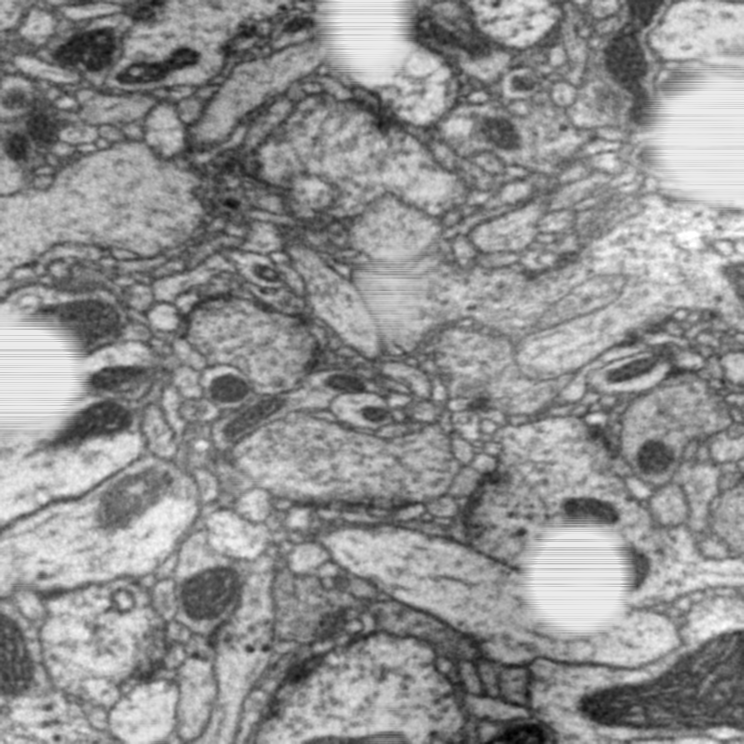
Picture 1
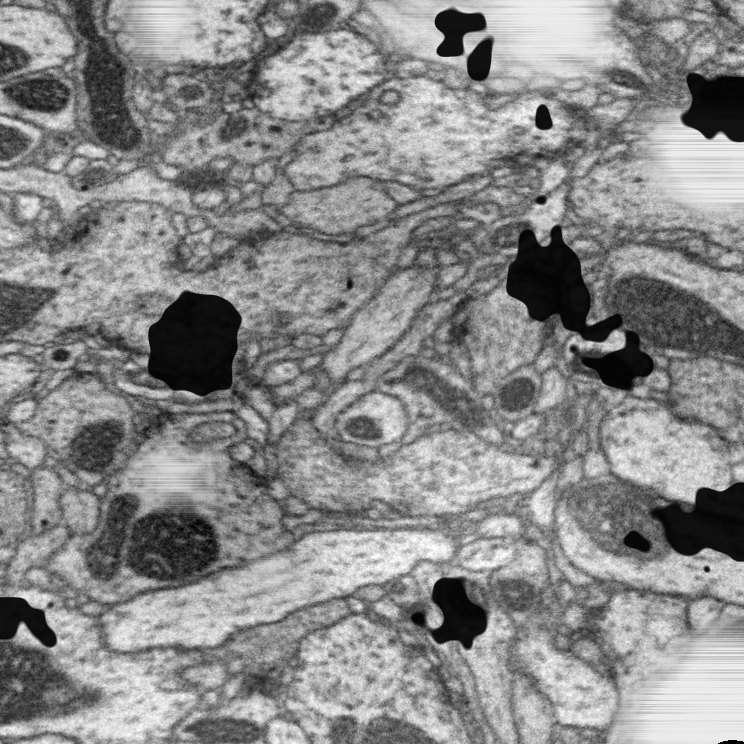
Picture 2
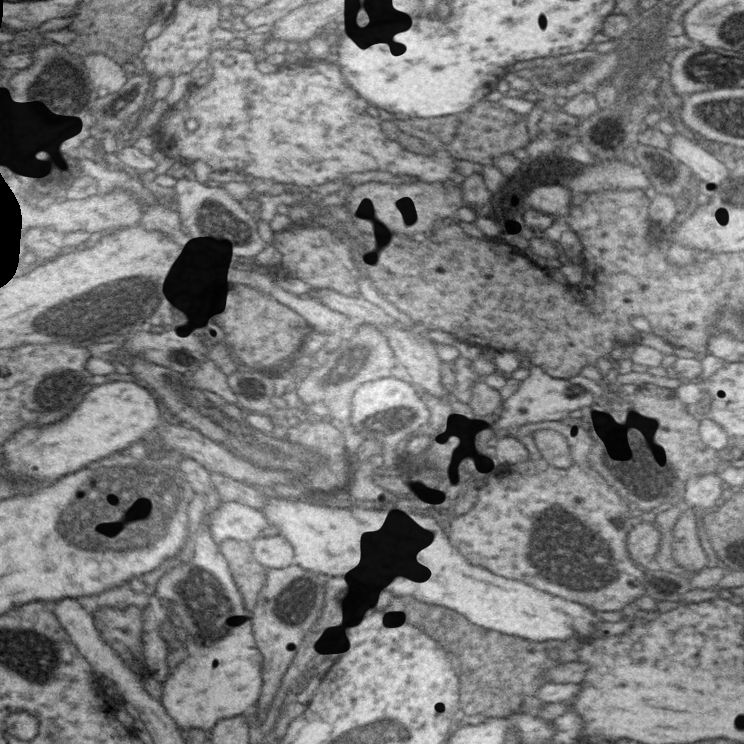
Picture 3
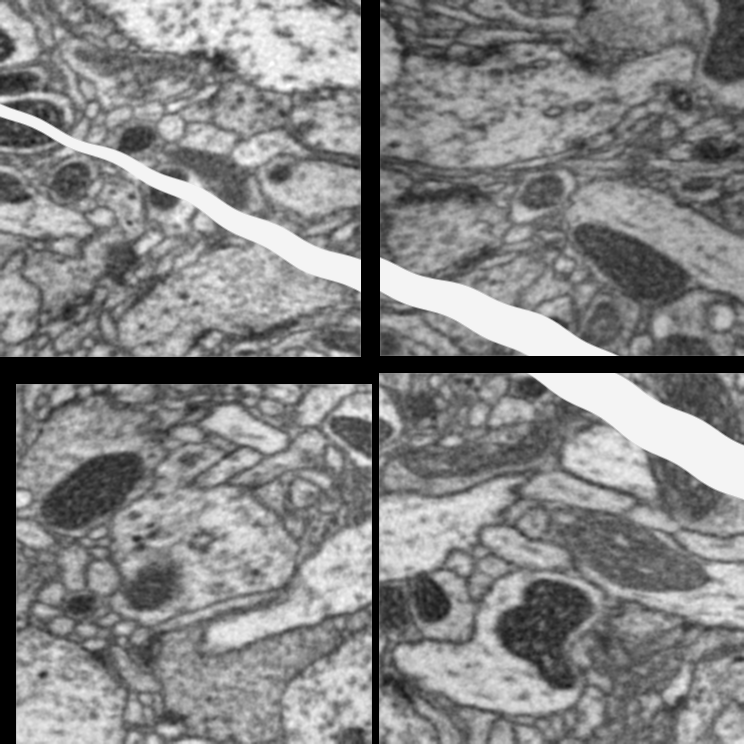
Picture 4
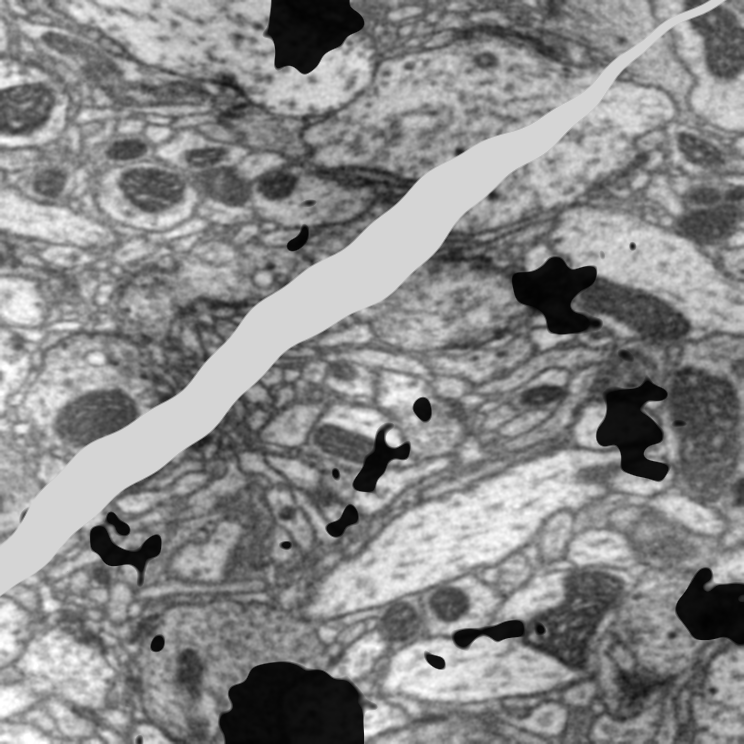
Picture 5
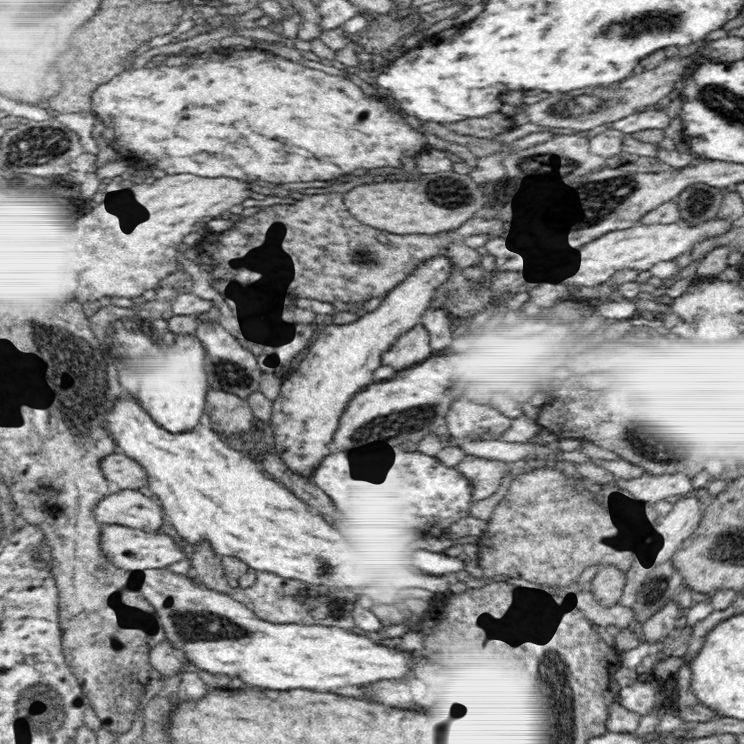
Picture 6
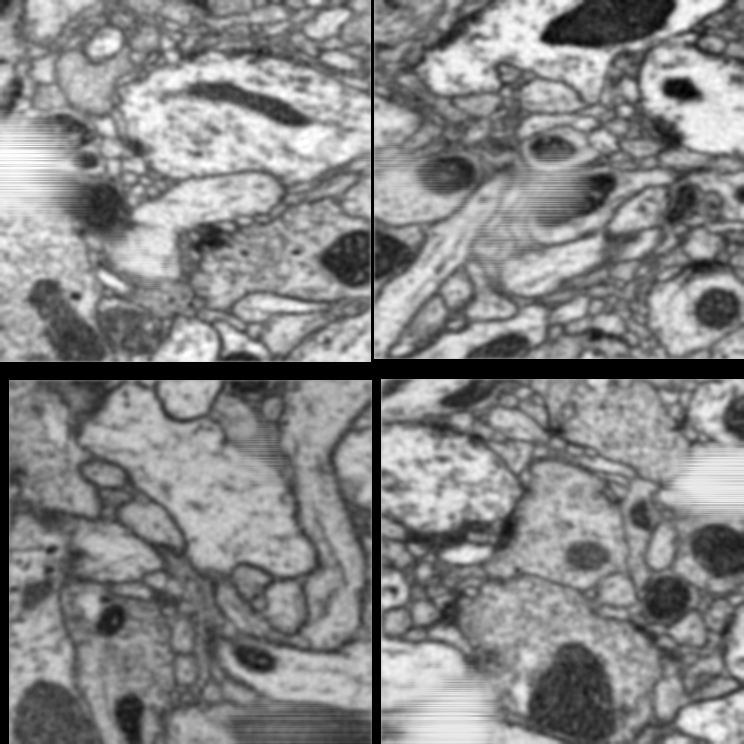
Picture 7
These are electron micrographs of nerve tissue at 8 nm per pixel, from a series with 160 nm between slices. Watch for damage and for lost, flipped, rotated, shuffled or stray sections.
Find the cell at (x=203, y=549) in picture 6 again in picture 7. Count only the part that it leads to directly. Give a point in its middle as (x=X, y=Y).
(x=329, y=389)

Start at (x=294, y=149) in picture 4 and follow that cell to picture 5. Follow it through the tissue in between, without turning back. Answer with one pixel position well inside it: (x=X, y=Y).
(x=255, y=165)

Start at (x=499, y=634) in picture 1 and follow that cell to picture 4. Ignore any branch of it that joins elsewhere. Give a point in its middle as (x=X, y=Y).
(x=403, y=534)

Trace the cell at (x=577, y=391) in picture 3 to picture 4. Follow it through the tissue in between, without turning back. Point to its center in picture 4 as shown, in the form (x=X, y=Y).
(x=227, y=419)

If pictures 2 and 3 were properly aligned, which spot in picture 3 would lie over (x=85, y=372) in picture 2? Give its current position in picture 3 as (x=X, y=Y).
(x=661, y=390)

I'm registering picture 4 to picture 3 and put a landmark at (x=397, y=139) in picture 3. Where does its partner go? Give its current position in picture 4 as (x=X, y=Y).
(x=323, y=120)

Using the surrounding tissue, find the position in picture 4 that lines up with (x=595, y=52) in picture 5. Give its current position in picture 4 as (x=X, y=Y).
(x=613, y=39)

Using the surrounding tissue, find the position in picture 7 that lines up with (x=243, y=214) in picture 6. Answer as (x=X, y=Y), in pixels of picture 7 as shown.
(x=245, y=224)

